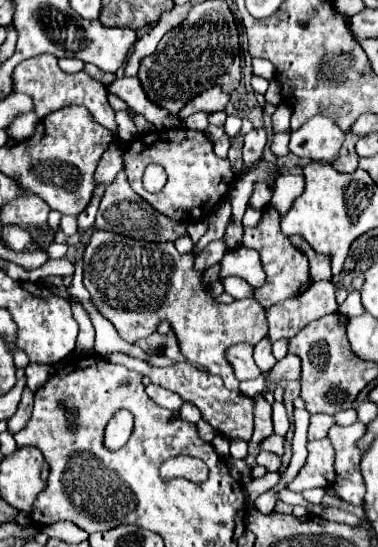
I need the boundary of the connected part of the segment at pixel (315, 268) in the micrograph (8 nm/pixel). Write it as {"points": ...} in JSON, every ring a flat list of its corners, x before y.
{"points":[[294,235,290,237,290,241,302,251,309,261,309,273,312,277,312,281,322,281,322,279,332,279,332,273,330,273,330,259,326,255,319,255,313,249,308,247,308,243,300,237,300,235]]}

